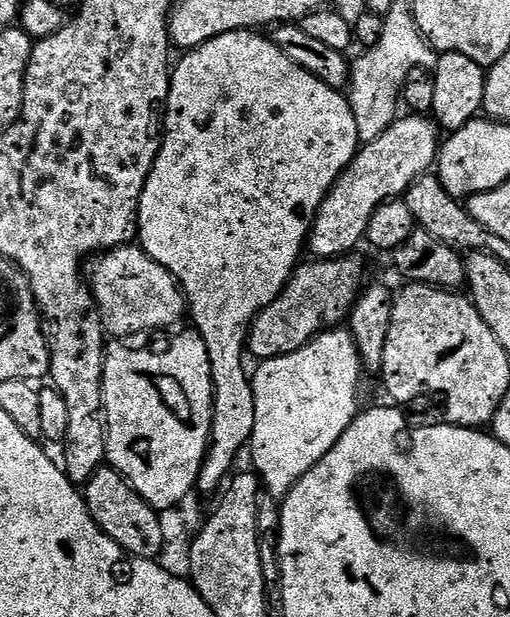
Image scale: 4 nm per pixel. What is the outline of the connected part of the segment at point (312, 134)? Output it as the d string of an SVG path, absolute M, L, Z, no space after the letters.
M257 31L220 34L220 38L212 38L212 42L204 42L199 48L189 49L183 55L186 57L179 64L177 61L173 65L170 78L170 97L164 105L162 149L152 166L148 182L142 187L142 197L138 207L137 243L178 281L182 294L186 297L189 319L194 319L195 325L193 324L193 327L200 339L206 343L208 358L212 366L214 409L212 410L212 426L210 427L210 446L206 449L206 461L202 463L196 485L199 493L201 491L216 491L215 493L217 493L227 483L231 473L235 471L234 459L241 452L243 455L244 449L249 445L250 435L256 423L256 398L253 396L253 386L248 370L246 374L250 325L286 288L286 283L289 282L290 277L294 274L294 269L300 263L298 255L301 254L302 248L304 252L307 247L310 229L314 226L314 219L324 198L329 194L330 187L340 178L340 174L354 160L360 147L356 118L352 114L349 99L339 89L320 82L320 78L308 74L308 70L296 66L296 62L292 62L292 58L288 58L288 54L284 54L284 50L280 50L274 45L273 39L266 37L265 40L262 36L265 35L259 34Z

